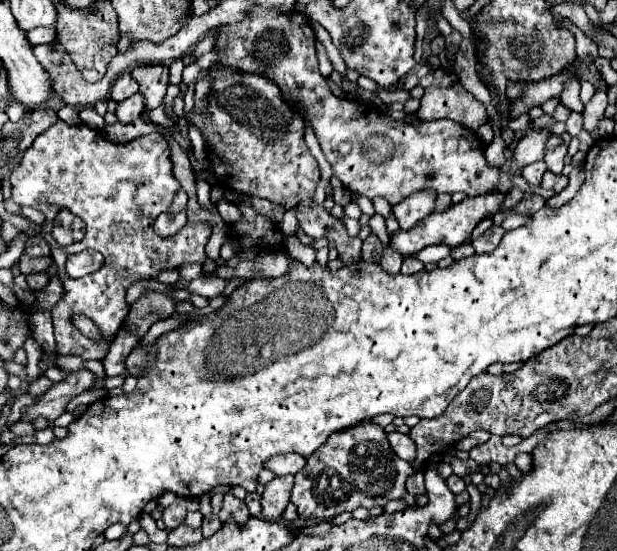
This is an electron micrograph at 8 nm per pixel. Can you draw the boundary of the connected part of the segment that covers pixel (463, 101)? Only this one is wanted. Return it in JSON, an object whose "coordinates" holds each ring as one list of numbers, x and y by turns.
{"coordinates":[[459,83,449,89,429,87,425,97,421,99,417,117,421,121,435,121,445,117,465,125,471,131,487,123,485,107,479,101,475,101,475,97,467,93]]}

